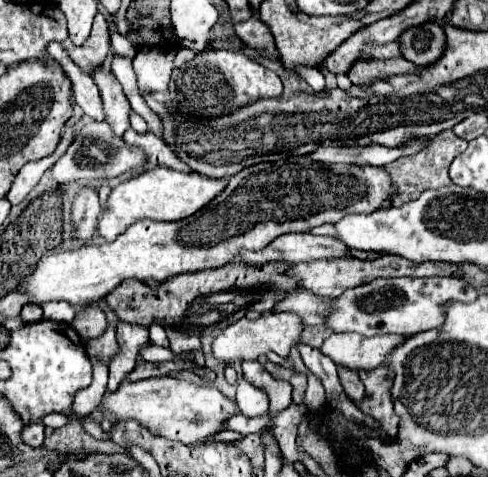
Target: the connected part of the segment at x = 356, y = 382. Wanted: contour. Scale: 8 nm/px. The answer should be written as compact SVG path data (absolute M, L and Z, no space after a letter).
M339 366L339 380L341 380L341 386L343 386L345 394L349 398L353 398L355 404L359 404L361 398L363 398L363 382L359 380L357 372L349 370L345 366Z

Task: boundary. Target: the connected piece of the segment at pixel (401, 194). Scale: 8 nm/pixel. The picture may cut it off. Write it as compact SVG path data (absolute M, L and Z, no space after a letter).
M445 130L445 132L437 134L437 136L433 138L433 142L431 142L425 150L421 150L419 154L407 156L407 158L399 158L397 162L391 162L389 166L385 166L385 168L389 170L389 174L391 174L391 178L393 178L393 184L397 186L397 194L391 198L393 206L401 206L401 204L405 204L405 202L417 198L419 194L423 194L423 192L429 190L429 188L449 186L449 184L451 184L449 174L447 174L449 164L451 164L453 158L459 156L463 150L465 150L463 140L457 138L457 136L453 136L451 130Z

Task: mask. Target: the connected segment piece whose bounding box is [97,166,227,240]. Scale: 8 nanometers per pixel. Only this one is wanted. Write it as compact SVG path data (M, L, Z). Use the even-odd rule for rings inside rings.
M155 168L143 172L123 184L119 184L109 194L109 210L99 216L97 234L105 240L115 240L123 234L131 224L151 218L151 220L183 220L205 208L217 194L221 194L227 186L225 178L209 178L197 172L179 172L173 168Z

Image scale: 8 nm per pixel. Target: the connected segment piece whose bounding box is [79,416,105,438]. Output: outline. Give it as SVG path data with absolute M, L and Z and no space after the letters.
M85 416L85 418L79 418L79 420L83 420L83 428L85 428L93 438L103 438L103 436L105 436L103 430L101 430L101 426L99 426L99 422L95 422L93 418Z

